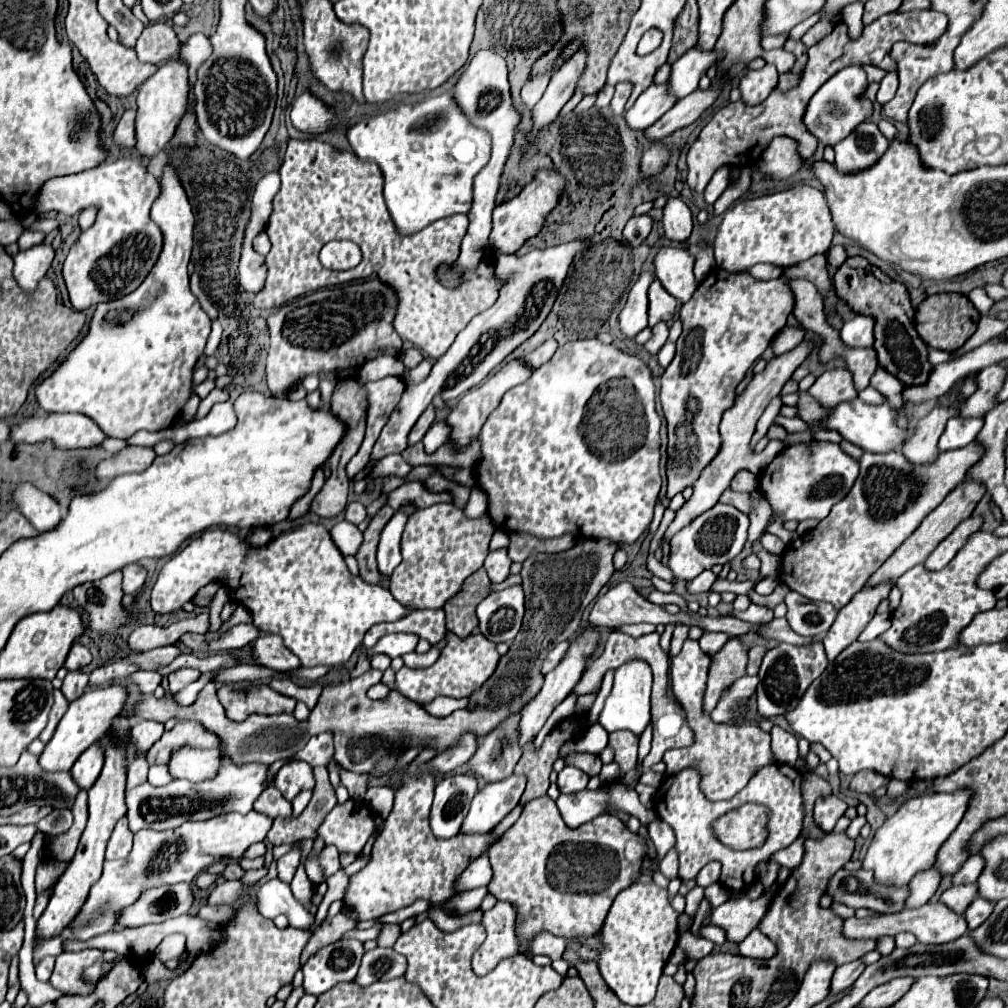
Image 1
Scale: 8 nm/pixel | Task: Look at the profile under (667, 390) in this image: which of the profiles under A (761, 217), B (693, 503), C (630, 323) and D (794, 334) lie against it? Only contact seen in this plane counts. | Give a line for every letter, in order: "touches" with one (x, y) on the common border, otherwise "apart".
A: touches (804, 260)
B: touches (720, 441)
C: apart
D: touches (776, 334)

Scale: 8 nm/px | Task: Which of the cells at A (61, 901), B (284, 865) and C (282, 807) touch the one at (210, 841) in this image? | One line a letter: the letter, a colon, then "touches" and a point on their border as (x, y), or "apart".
A: touches (78, 910)
B: apart
C: touches (262, 814)

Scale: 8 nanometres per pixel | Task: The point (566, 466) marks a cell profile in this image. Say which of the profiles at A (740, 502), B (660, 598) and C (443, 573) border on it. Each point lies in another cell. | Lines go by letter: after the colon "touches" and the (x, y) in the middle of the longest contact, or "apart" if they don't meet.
A: apart
B: apart
C: touches (491, 520)

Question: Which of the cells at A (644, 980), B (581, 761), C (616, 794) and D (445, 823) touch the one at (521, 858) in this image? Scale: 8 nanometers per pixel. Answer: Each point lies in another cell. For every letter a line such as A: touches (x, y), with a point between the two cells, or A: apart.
A: touches (604, 922)
B: apart
C: touches (580, 824)
D: apart

